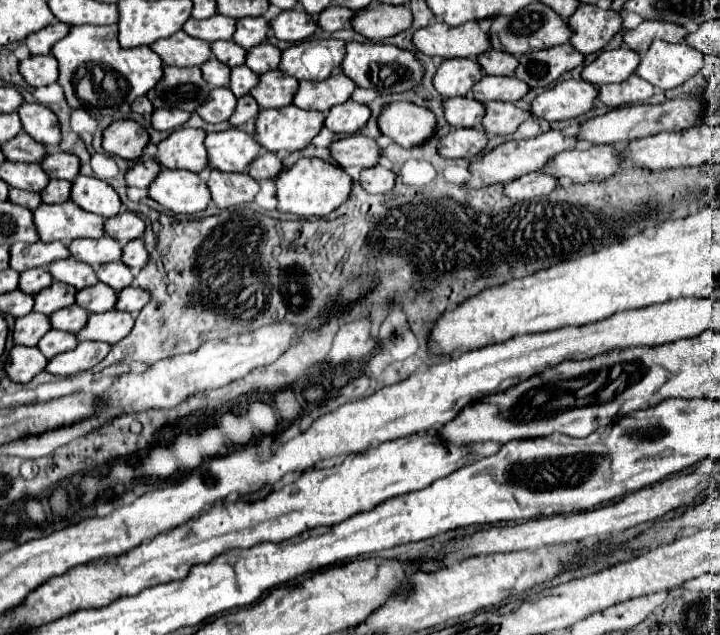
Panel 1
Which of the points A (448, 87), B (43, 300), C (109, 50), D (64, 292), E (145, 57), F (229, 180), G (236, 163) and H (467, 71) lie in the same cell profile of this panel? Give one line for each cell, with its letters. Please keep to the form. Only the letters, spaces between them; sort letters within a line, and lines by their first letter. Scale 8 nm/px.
A H
B D
C E
F
G

